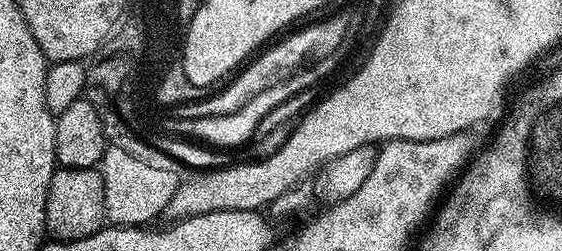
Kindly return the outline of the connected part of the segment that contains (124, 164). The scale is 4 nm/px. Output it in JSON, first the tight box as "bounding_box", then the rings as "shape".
{"bounding_box":[98,145,182,227],"shape":[[[113,145],[105,148],[98,168],[104,180],[104,216],[116,227],[144,227],[155,222],[152,220],[163,214],[182,180],[179,172],[149,167],[142,159],[134,159],[134,155]]]}

